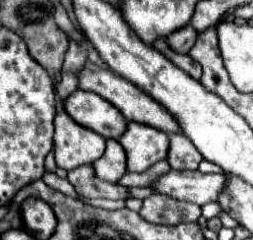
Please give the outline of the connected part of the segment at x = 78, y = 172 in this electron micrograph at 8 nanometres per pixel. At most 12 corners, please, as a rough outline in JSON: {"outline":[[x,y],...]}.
{"outline":[[78,166],[68,180],[84,198],[128,200],[130,188],[102,182],[92,166]]}

